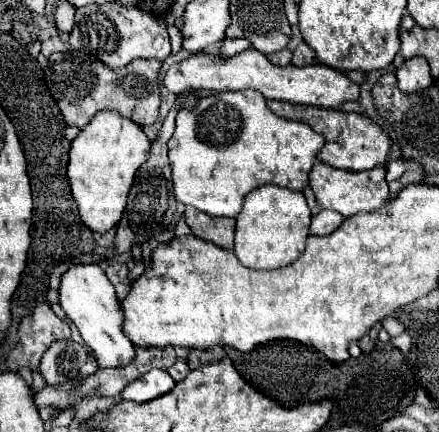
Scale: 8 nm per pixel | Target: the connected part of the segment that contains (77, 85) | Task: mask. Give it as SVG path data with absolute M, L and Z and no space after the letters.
M81 51L53 53L45 69L45 81L65 117L67 125L83 129L95 113L113 109L137 125L145 127L157 121L161 105L161 61L157 59L135 59L121 69L109 69L105 63L85 55Z

